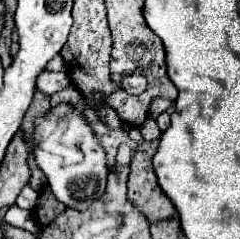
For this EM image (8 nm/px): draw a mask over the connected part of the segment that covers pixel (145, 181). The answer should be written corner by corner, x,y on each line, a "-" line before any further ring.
159,139
143,141
141,145
137,145
135,155
131,159
131,173
129,173
129,181
127,181
129,199
141,209
141,213
151,223
171,219
175,213
171,199
157,185
155,171
151,165
157,145
159,145

